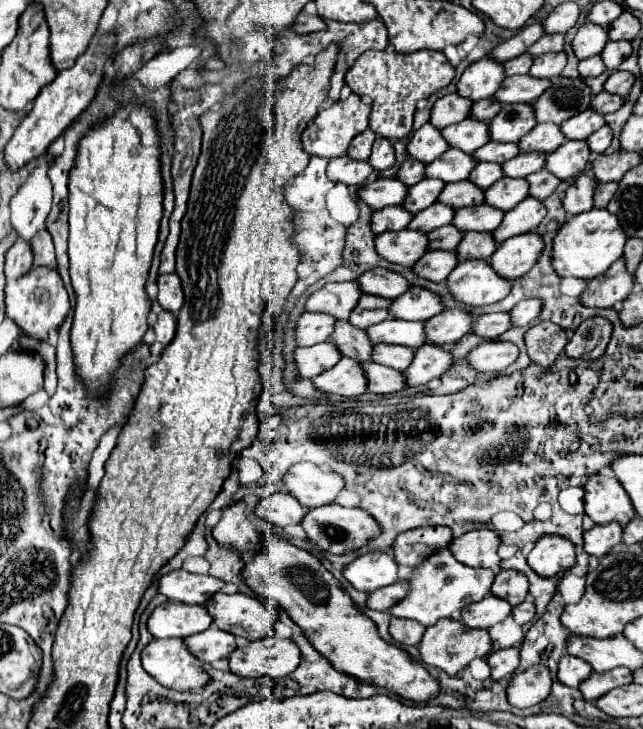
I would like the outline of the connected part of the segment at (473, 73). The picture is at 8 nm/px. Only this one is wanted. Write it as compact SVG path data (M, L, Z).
M482 58L464 70L458 82L458 94L470 100L490 98L502 86L504 78L506 74L500 62L496 62L494 58Z

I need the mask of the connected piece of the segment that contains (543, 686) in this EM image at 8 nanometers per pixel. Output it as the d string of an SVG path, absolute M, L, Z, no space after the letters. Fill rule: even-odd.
M530 666L524 672L512 676L508 684L508 702L516 708L528 708L540 704L550 694L552 678L546 666Z

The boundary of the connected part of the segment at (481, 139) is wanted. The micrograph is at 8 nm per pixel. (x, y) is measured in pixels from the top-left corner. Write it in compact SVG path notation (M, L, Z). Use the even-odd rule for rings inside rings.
M466 118L464 122L458 122L456 126L448 126L442 130L442 136L452 148L460 148L462 152L476 152L480 146L490 142L488 138L488 124L486 122L474 122L472 118Z

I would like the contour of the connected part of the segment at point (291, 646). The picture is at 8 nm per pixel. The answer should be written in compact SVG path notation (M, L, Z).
M266 636L262 640L250 642L244 648L236 648L226 660L230 670L244 678L282 678L294 672L298 666L300 650L292 640Z

